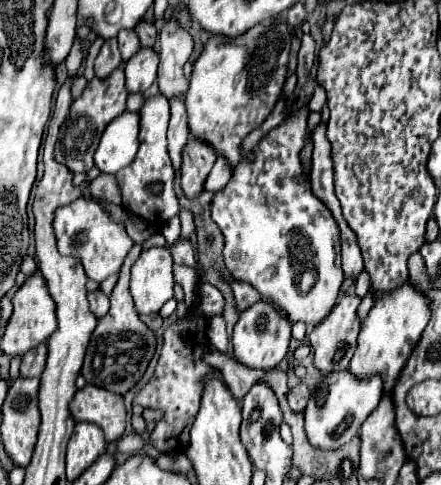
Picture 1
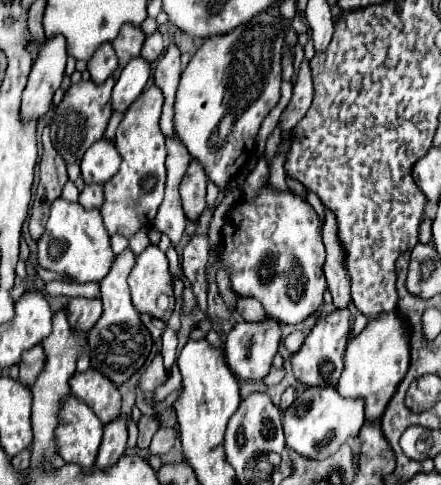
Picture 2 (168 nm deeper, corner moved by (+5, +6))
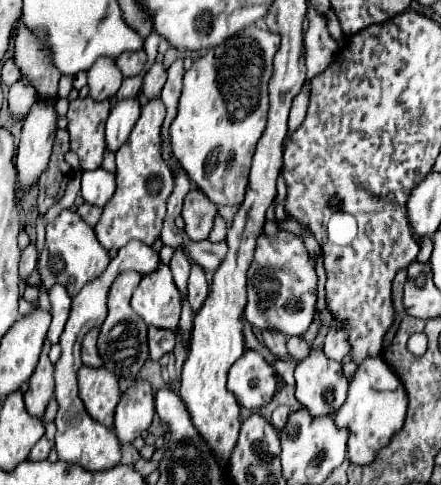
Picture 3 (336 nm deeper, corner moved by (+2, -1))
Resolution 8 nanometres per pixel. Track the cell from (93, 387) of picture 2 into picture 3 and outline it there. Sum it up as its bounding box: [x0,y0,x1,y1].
[79,367,121,427]

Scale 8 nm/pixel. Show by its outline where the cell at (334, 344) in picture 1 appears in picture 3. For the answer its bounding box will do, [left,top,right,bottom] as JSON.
[295,351,349,417]

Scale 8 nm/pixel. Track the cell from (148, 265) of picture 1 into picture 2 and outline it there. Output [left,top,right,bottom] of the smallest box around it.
[128,244,174,322]

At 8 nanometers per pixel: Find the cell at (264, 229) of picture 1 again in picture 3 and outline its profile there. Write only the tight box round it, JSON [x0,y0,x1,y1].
[245,231,317,335]

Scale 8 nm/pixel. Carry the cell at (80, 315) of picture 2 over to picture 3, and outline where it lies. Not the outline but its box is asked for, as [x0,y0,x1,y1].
[81,329,103,367]

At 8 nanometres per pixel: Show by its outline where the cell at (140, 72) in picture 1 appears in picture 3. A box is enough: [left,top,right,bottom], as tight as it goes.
[105,99,141,153]

